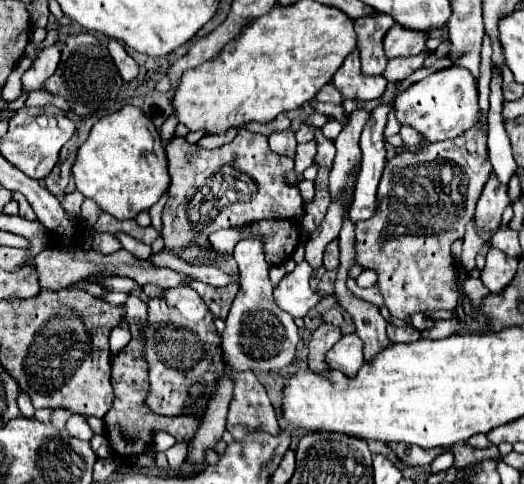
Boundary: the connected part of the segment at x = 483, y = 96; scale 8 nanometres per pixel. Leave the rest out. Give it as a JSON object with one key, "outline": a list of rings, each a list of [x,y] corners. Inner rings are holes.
{"outline":[[[485,34],[482,42],[480,76],[477,84],[478,104],[481,110],[489,110],[490,80],[492,73],[491,66],[492,43],[490,37]]]}

